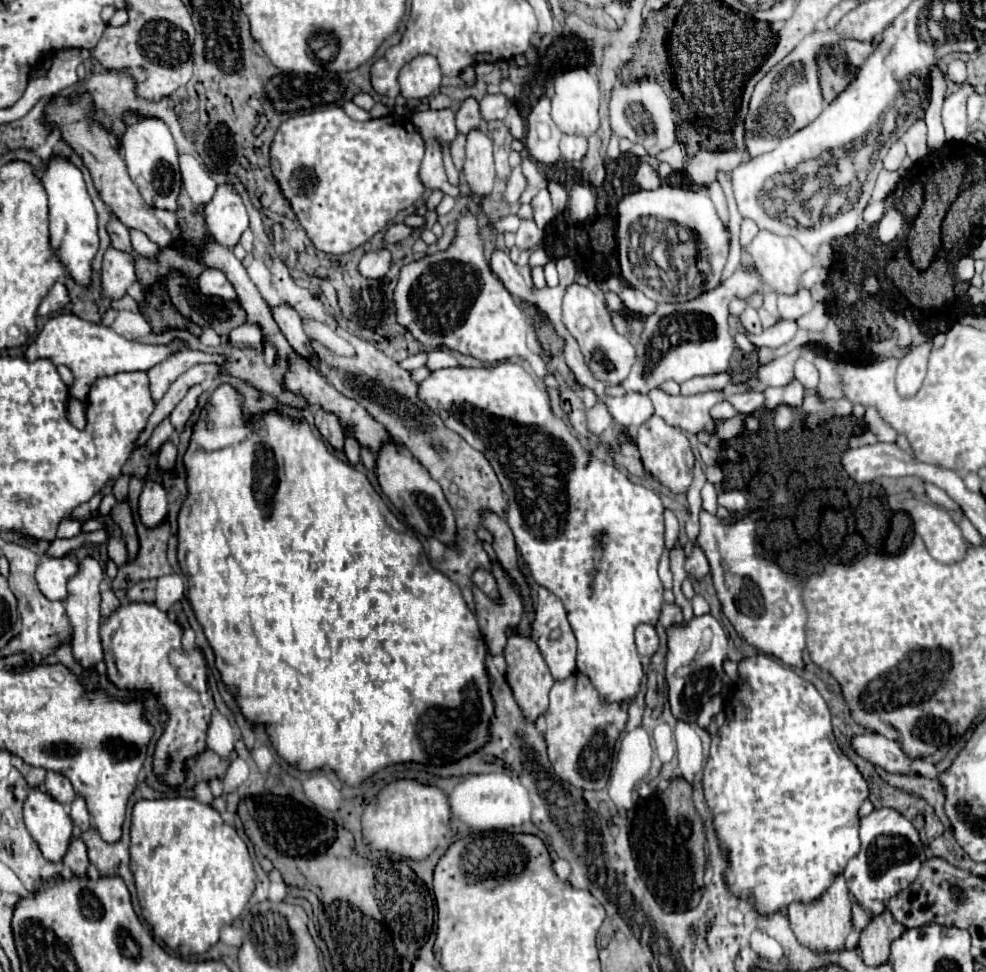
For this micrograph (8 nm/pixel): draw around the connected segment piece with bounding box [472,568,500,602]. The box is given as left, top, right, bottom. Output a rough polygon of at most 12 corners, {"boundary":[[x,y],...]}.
{"boundary":[[484,568],[472,574],[472,582],[492,600],[500,600],[492,572]]}

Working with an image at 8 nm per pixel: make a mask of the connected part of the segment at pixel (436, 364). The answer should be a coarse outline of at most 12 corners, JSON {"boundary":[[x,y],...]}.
{"boundary":[[446,348],[430,350],[430,370],[458,366]]}

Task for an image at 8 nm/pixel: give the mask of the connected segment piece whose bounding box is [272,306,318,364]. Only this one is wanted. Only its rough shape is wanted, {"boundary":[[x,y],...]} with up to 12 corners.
{"boundary":[[290,306],[272,308],[280,332],[308,362],[316,364],[310,338],[298,312]]}

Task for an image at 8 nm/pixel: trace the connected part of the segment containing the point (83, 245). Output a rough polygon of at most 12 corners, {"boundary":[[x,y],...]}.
{"boundary":[[52,156],[42,174],[52,250],[80,284],[98,252],[82,172]]}

